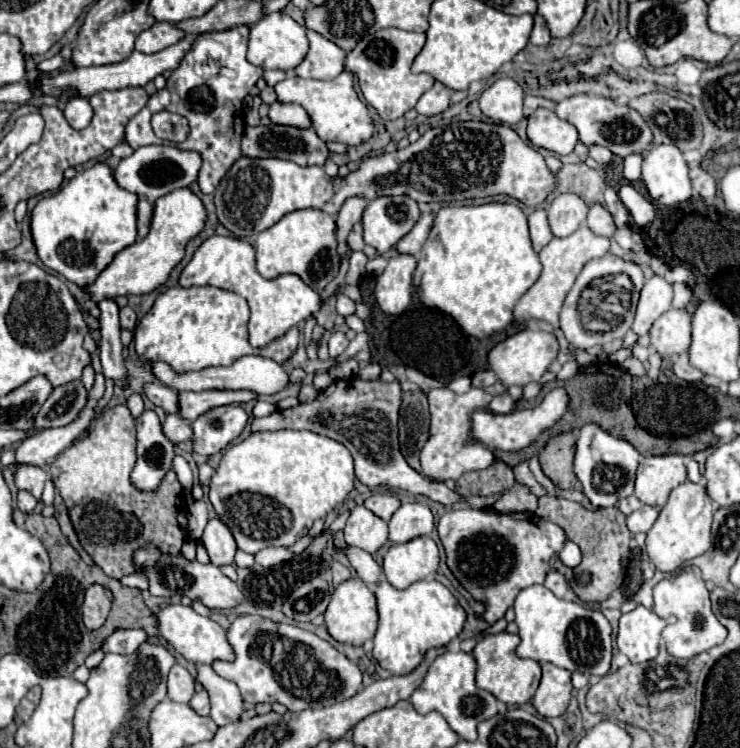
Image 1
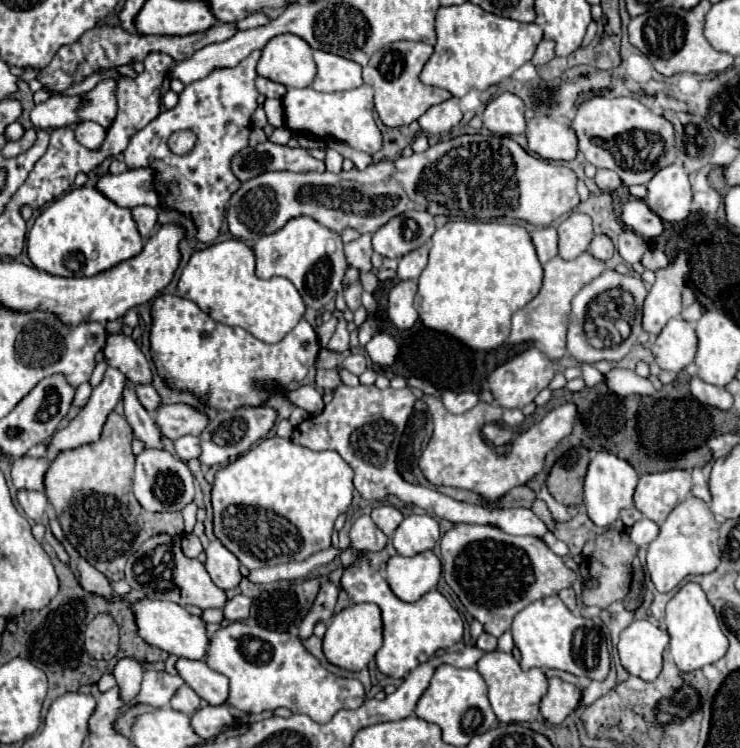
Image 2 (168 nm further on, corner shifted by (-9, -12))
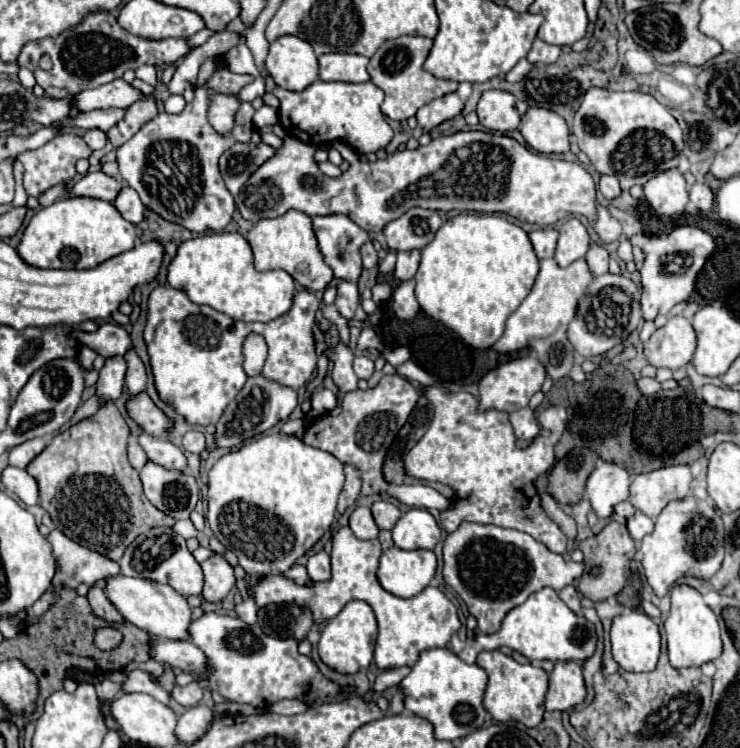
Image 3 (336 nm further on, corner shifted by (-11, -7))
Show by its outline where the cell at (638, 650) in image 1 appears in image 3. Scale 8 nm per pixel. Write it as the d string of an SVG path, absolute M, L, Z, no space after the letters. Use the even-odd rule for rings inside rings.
M625 609L611 623L611 653L621 669L653 671L659 659L661 635L657 623L639 609Z

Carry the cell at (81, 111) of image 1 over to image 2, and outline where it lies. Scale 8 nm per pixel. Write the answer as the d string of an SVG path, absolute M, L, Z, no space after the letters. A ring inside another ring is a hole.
M85 120L85 122L79 122L75 126L75 138L89 150L95 150L101 146L103 138L105 138L105 128L97 122L91 122L91 120Z

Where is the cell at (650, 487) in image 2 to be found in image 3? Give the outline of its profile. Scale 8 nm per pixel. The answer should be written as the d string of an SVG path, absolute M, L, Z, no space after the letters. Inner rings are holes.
M671 465L637 475L631 483L629 501L647 517L657 517L669 501L691 493L693 475L687 465Z

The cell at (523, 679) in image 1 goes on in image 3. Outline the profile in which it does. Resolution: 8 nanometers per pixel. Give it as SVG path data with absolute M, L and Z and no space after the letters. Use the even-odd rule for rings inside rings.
M483 651L477 657L477 665L487 671L489 683L483 695L483 707L495 721L519 721L525 727L537 727L543 721L543 701L547 693L549 675L535 665L521 665L513 657L503 655L501 651Z

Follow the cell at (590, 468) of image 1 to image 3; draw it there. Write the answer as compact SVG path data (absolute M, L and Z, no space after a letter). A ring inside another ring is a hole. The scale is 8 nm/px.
M599 459L595 471L587 479L585 495L599 517L611 517L613 505L627 499L629 485L631 477L623 467Z

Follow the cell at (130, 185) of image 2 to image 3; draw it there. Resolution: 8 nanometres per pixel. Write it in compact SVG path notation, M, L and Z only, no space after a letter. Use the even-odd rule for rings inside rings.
M101 171L97 173L85 173L75 185L65 193L65 197L93 197L93 199L105 199L113 201L119 193L121 181L113 179Z

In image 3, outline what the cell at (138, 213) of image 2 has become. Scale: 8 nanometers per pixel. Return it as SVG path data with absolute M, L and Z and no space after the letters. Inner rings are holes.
M123 185L123 189L117 193L113 205L115 205L117 211L121 213L121 217L127 219L129 223L135 223L135 225L137 225L137 223L143 221L143 211L145 211L145 207L143 207L143 203L141 203L141 199L139 199L139 195L137 195L135 189Z

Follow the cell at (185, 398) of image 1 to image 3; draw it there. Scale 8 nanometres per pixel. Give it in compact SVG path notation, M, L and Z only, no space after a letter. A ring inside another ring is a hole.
M147 393L131 395L125 403L129 417L149 435L155 437L167 437L169 431L169 419L161 409L155 407L155 403L149 399Z

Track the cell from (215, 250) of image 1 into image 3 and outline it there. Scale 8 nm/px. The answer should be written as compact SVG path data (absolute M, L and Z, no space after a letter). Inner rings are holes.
M211 233L211 235L201 235L195 239L183 241L177 247L175 257L167 265L167 283L175 289L185 291L193 303L209 305L237 321L261 321L261 323L273 321L279 315L287 313L291 309L291 299L295 293L295 281L291 279L291 275L287 275L287 271L275 269L275 271L259 273L253 267L251 247L247 239L239 233Z

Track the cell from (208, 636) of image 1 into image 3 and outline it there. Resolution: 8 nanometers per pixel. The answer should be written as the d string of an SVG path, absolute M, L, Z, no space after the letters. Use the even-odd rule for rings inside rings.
M115 575L105 579L105 593L115 609L125 617L125 621L147 631L149 635L159 635L163 639L187 639L187 623L191 623L191 607L187 601L175 593L173 587L161 585L151 579L137 579L127 575Z

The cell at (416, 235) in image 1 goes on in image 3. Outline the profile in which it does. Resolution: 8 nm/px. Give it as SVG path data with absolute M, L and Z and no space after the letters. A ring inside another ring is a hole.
M399 251L397 253L397 265L395 265L395 277L399 281L413 279L417 267L419 267L419 251Z

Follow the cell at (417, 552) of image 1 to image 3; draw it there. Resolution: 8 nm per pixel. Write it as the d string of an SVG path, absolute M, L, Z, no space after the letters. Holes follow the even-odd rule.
M391 547L379 557L377 579L385 591L397 597L413 597L429 585L435 569L437 557L433 551L405 551L399 547Z

